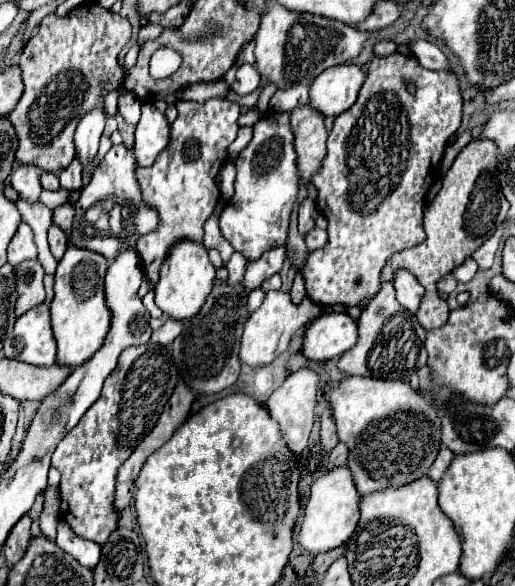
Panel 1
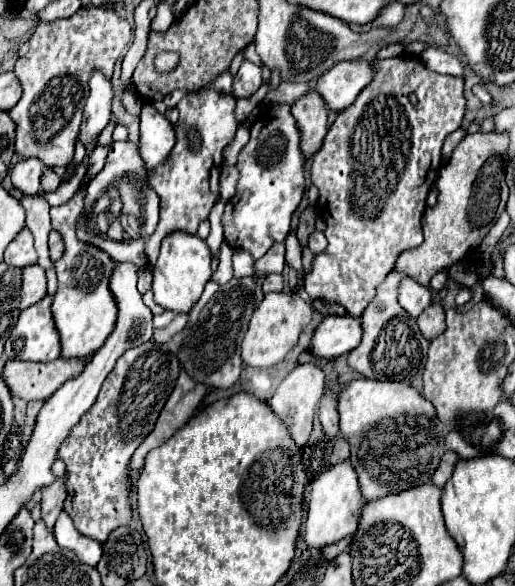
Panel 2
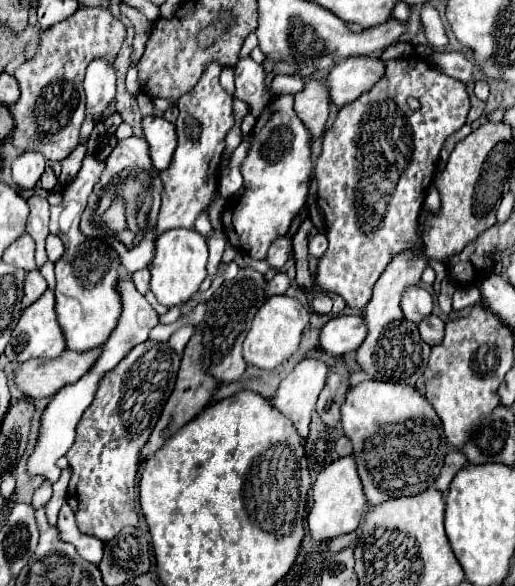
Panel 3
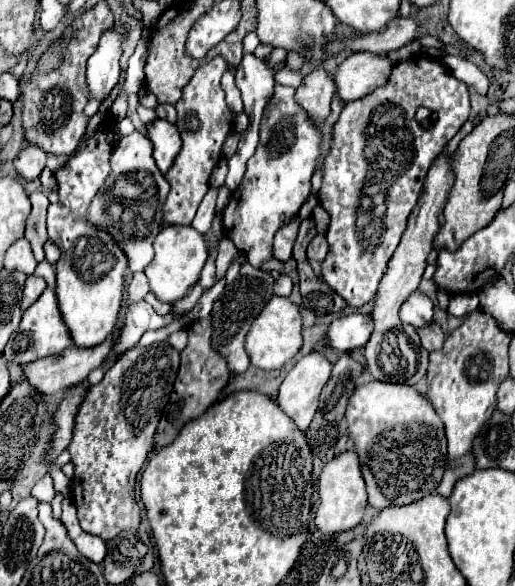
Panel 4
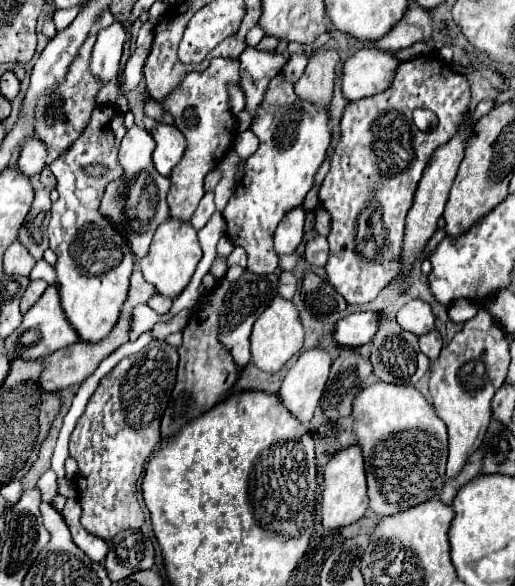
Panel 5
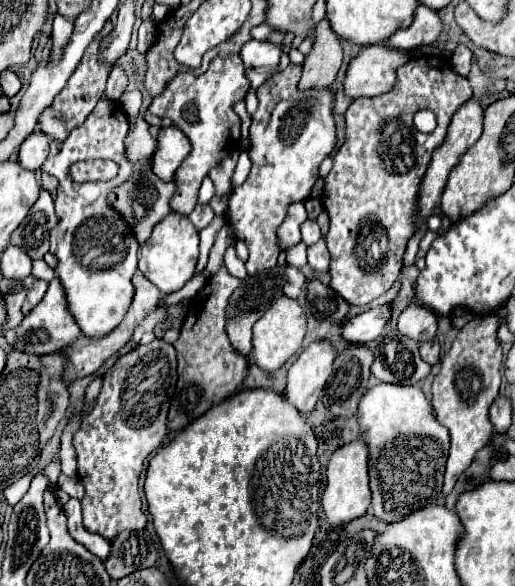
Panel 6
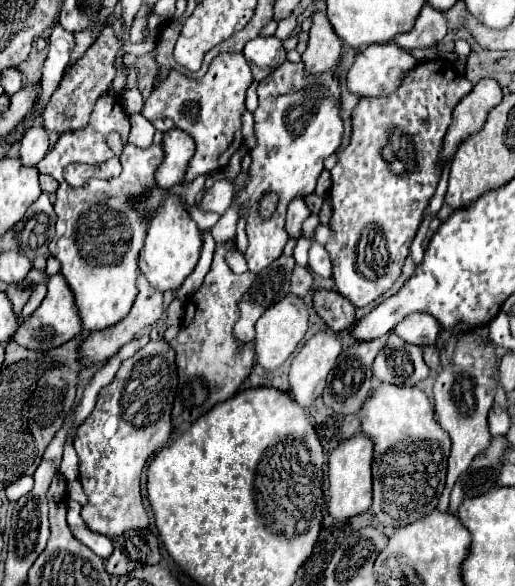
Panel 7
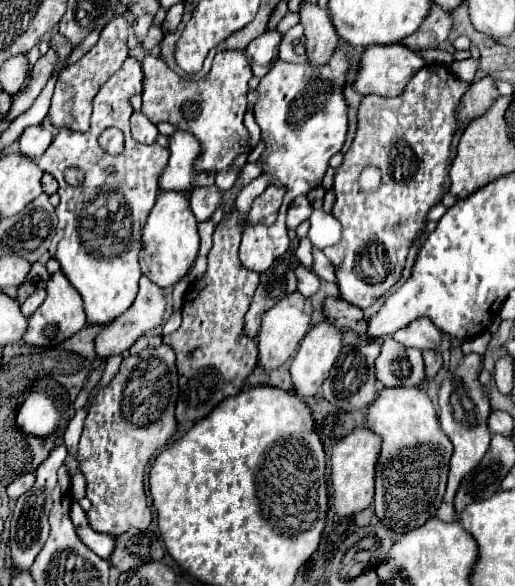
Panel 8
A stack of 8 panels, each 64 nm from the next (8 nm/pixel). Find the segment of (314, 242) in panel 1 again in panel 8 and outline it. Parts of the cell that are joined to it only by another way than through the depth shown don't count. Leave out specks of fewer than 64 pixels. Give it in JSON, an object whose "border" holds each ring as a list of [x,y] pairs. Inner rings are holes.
{"border":[[[314,250],[314,274],[318,274],[320,278],[328,280],[328,282],[336,282],[336,270],[332,266],[332,262],[324,256],[322,250]]]}

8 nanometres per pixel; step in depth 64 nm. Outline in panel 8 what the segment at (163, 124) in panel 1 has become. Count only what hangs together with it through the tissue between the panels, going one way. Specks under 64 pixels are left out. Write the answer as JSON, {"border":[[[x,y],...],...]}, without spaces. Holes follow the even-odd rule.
{"border":[[[176,132],[170,136],[170,160],[160,176],[162,190],[196,190],[200,186],[212,186],[214,174],[196,172],[194,162],[200,156],[200,142],[190,132]]]}

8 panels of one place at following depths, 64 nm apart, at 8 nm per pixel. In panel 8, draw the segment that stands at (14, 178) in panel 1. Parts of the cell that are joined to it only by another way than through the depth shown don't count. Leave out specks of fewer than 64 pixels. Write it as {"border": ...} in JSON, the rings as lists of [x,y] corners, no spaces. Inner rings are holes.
{"border":[[[42,124],[30,126],[20,136],[20,152],[30,158],[40,158],[48,144],[52,142],[52,132]]]}

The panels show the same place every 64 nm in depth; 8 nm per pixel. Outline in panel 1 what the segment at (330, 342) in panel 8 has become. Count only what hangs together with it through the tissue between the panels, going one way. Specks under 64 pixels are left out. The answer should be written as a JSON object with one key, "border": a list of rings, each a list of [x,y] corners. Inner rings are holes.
{"border":[[[300,368],[300,370],[292,372],[282,382],[282,386],[278,386],[272,392],[272,396],[266,402],[270,416],[274,420],[278,420],[282,436],[284,436],[284,440],[288,442],[288,446],[294,454],[302,454],[302,450],[308,444],[308,436],[310,436],[310,430],[312,430],[312,422],[314,422],[314,408],[316,408],[316,402],[318,402],[318,390],[320,390],[318,372],[314,372],[310,368]]]}

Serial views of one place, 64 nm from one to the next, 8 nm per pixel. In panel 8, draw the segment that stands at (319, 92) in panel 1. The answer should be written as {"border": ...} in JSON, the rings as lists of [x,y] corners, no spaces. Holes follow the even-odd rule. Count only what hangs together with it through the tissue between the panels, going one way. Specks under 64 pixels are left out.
{"border":[[[390,44],[390,46],[368,46],[360,60],[360,72],[356,78],[356,90],[360,94],[380,94],[380,96],[398,96],[400,90],[406,88],[408,80],[414,76],[416,70],[424,68],[426,60],[412,48],[404,44]]]}

